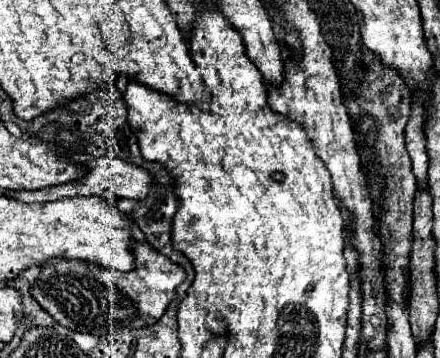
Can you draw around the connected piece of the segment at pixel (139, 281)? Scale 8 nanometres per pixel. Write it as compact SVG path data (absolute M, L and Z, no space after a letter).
M132 242L132 254L136 264L132 272L108 270L80 260L50 258L40 268L40 276L32 286L32 296L58 324L76 332L106 336L110 326L128 330L144 328L164 314L166 306L176 296L176 286L184 282L186 274L150 244Z

